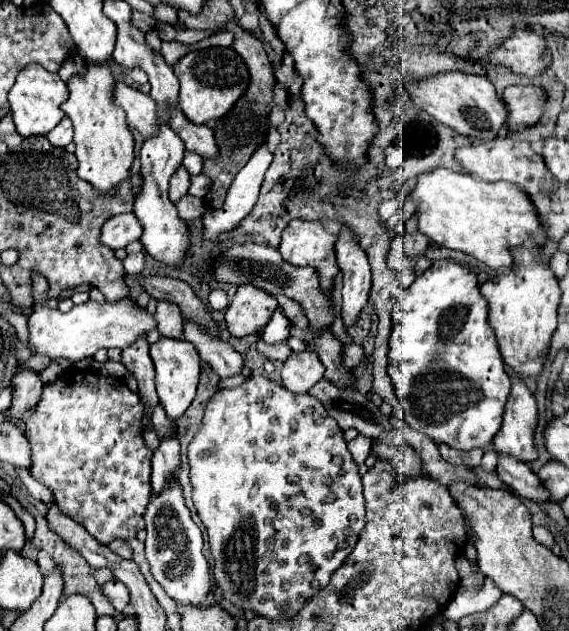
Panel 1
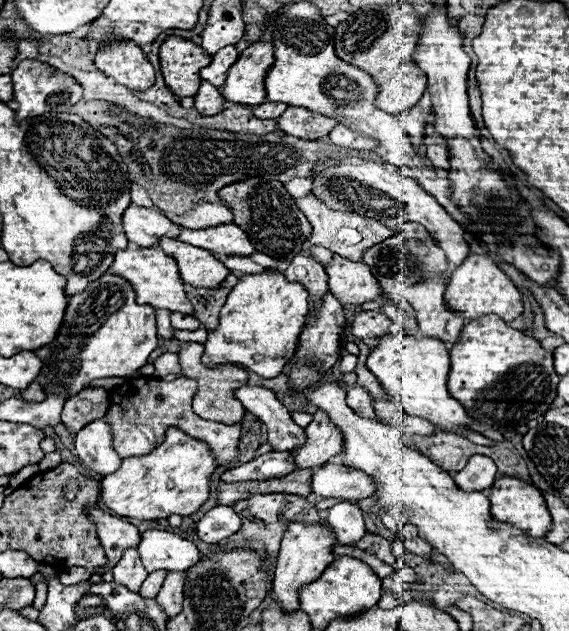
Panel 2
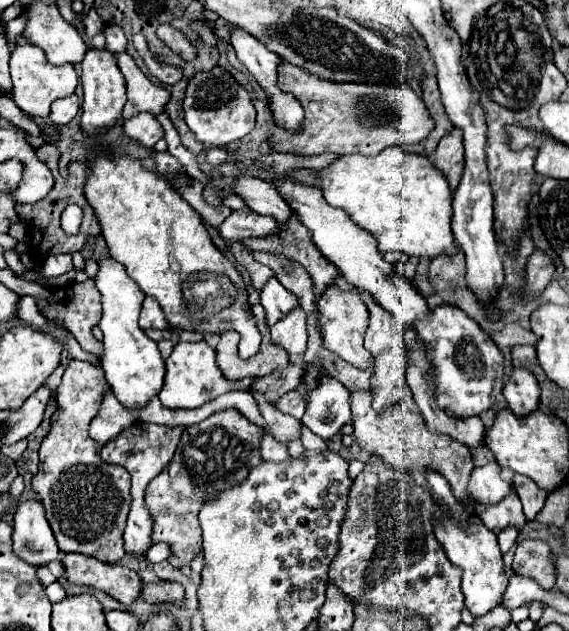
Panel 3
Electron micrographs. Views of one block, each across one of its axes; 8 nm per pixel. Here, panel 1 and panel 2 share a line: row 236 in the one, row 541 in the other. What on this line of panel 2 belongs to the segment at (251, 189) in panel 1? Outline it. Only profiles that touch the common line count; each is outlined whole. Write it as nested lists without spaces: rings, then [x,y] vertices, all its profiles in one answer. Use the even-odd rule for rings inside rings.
[[[216,506],[196,522],[196,532],[204,542],[218,544],[220,540],[238,532],[240,524],[240,516],[232,510],[232,506]]]

